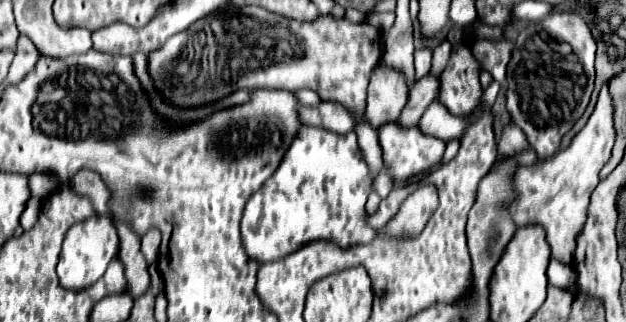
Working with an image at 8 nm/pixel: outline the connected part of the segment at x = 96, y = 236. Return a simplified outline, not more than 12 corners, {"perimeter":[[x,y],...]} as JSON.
{"perimeter":[[107,215],[73,225],[57,265],[59,283],[83,291],[117,257]]}

